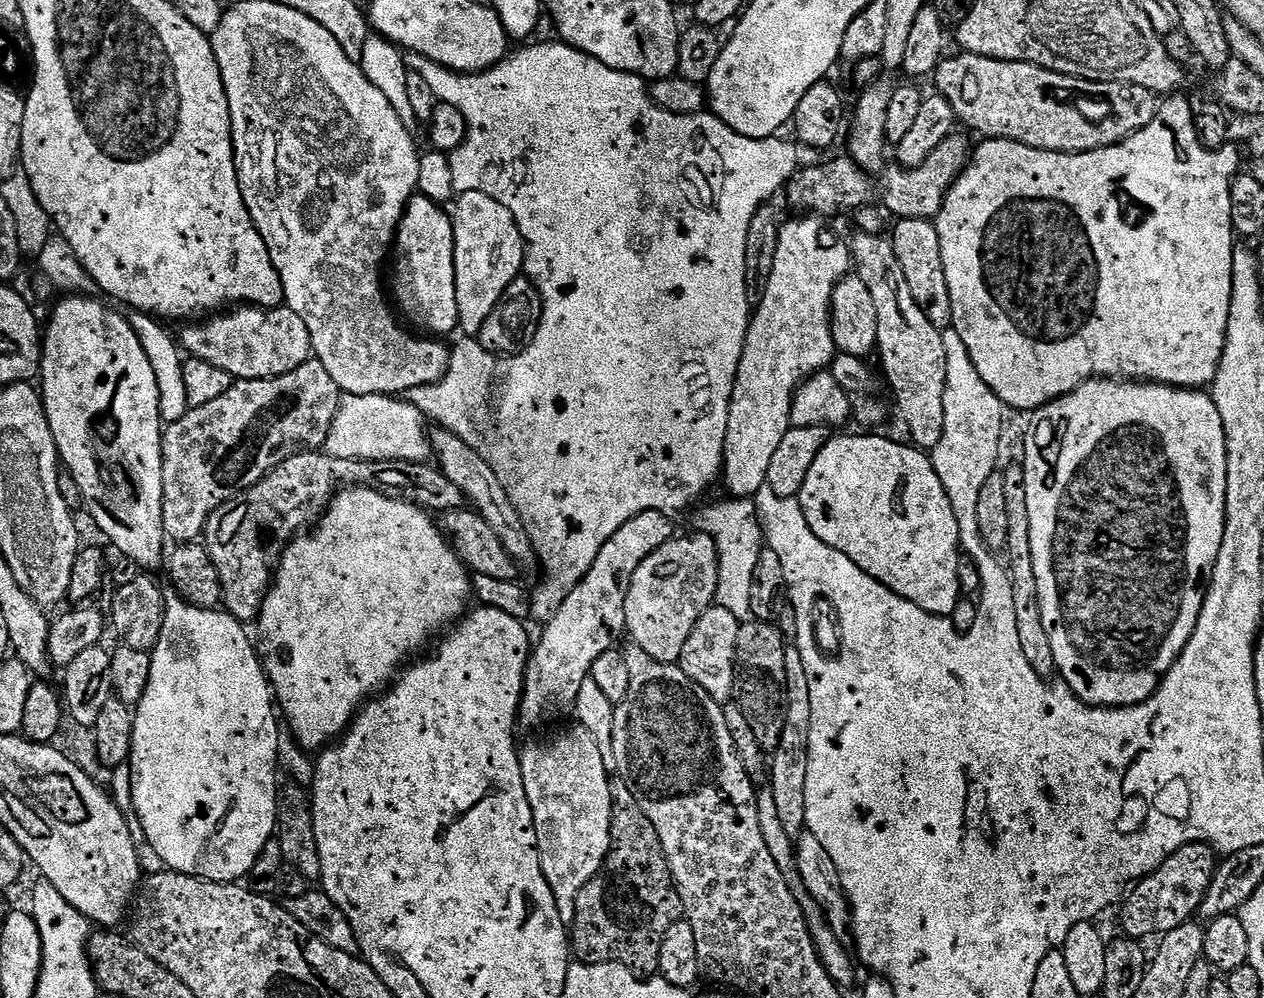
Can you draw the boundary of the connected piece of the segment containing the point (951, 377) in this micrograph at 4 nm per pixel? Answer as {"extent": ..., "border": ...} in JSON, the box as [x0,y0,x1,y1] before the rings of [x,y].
{"extent":[931,330,1010,498],"border":[[[954,330],[944,333],[946,346],[946,422],[939,447],[931,449],[932,465],[946,490],[953,498],[978,498],[993,479],[1000,460],[1000,443],[1004,440],[1004,419],[1010,415],[1007,404],[982,382],[982,374],[966,350],[966,342]]]}

